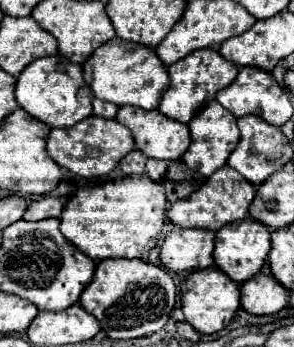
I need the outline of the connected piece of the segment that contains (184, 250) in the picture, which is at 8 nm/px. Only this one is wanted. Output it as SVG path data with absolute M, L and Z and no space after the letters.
M173 229L161 245L161 263L175 273L207 269L213 265L213 245L213 231Z

